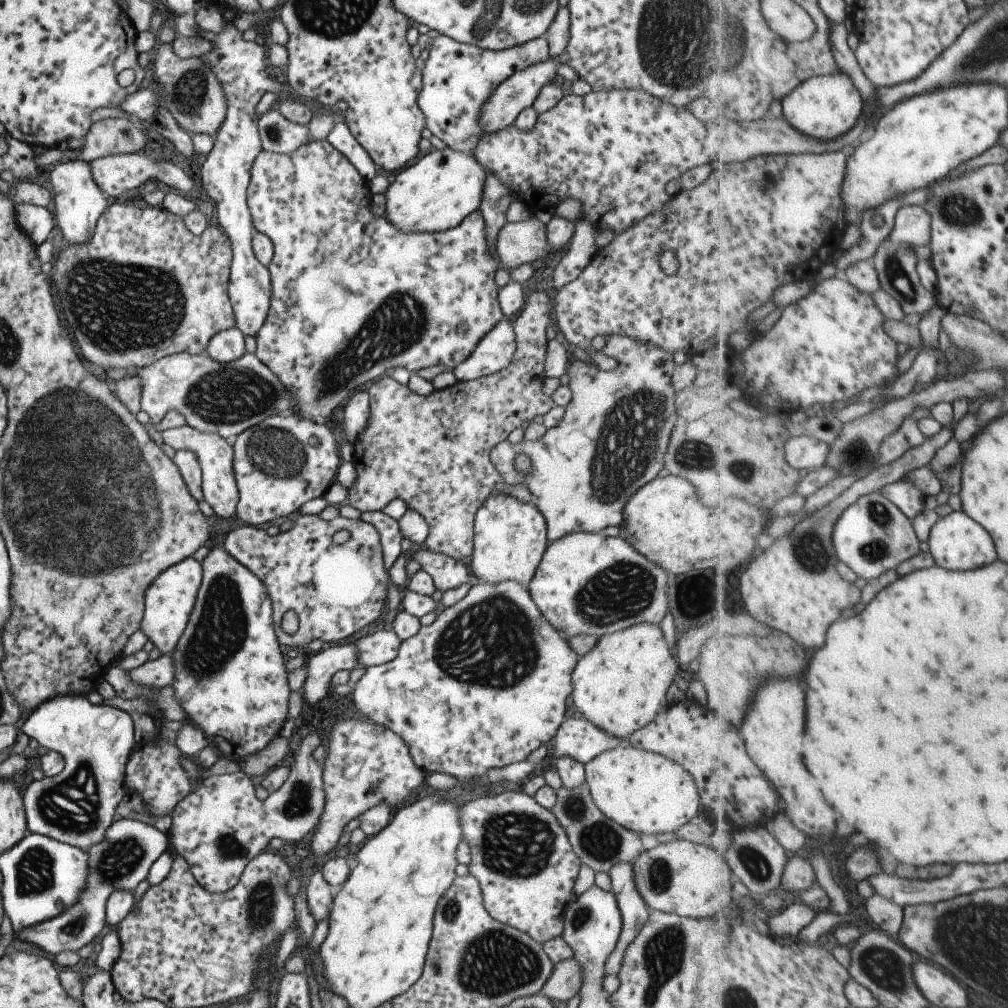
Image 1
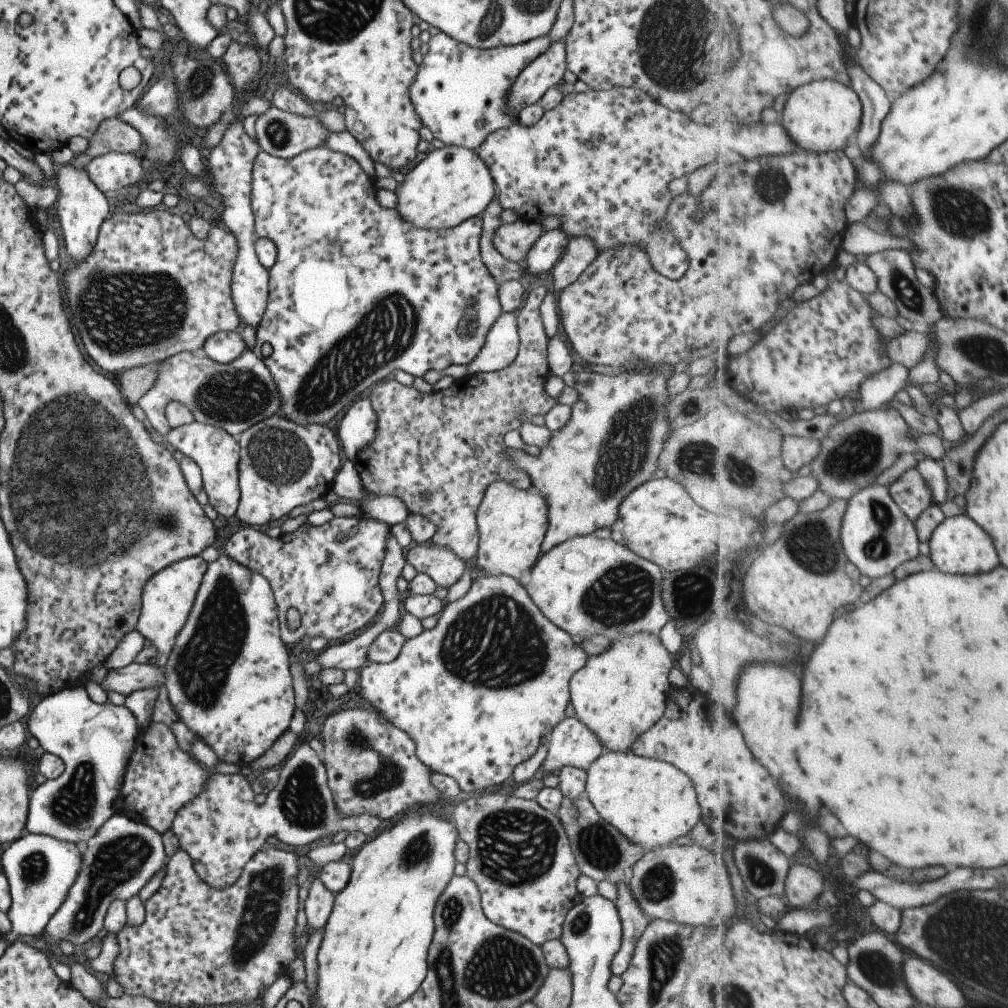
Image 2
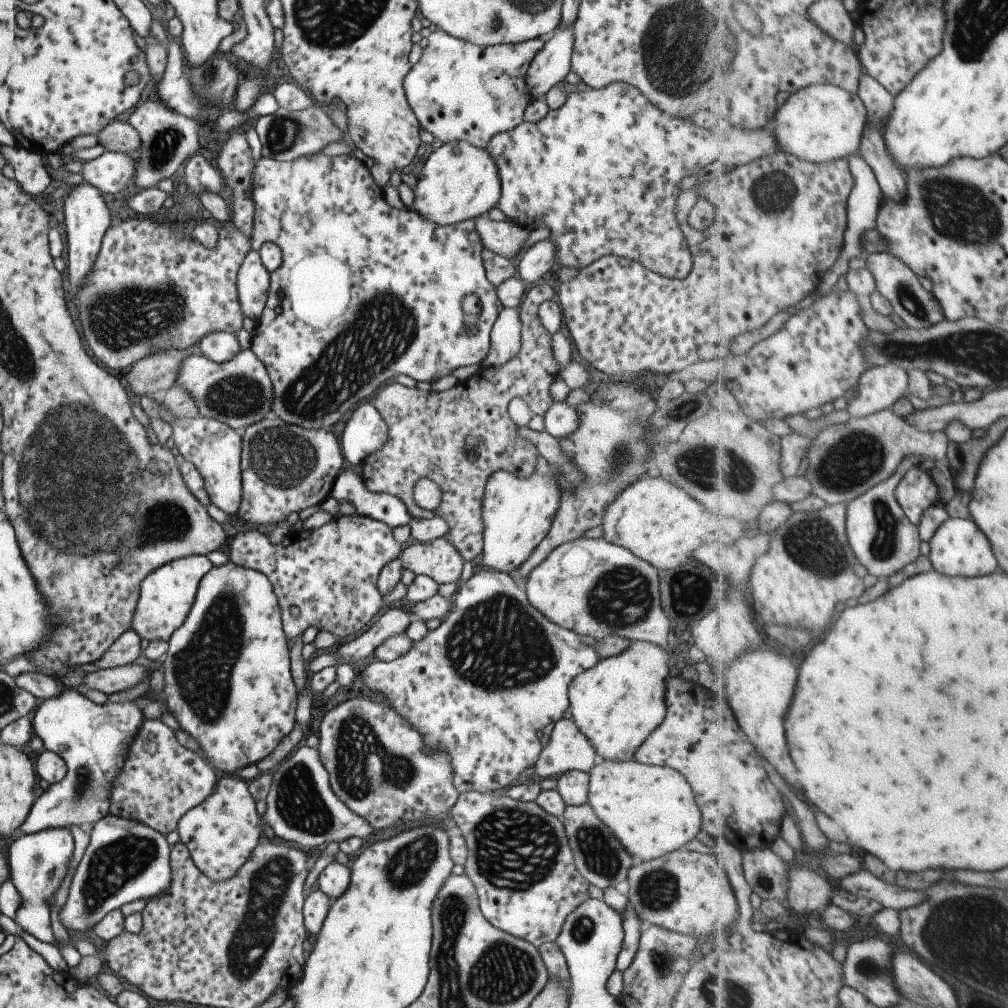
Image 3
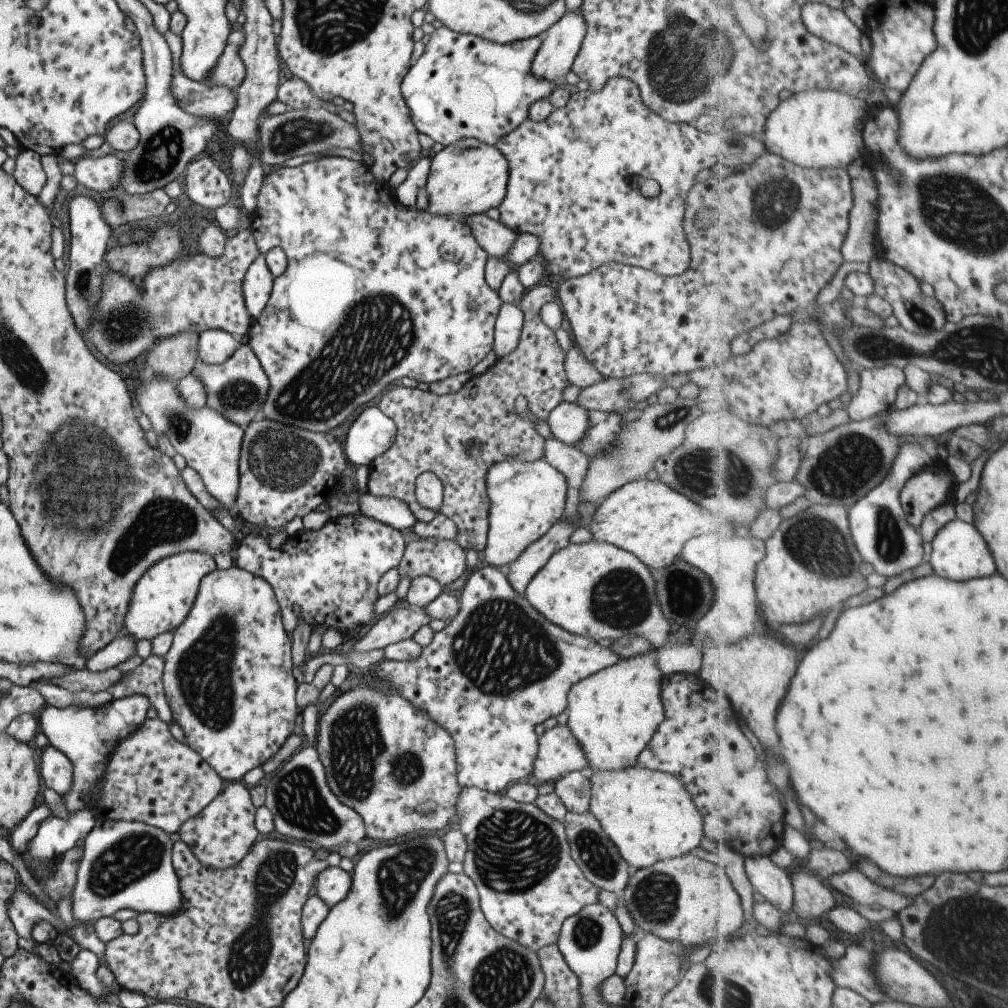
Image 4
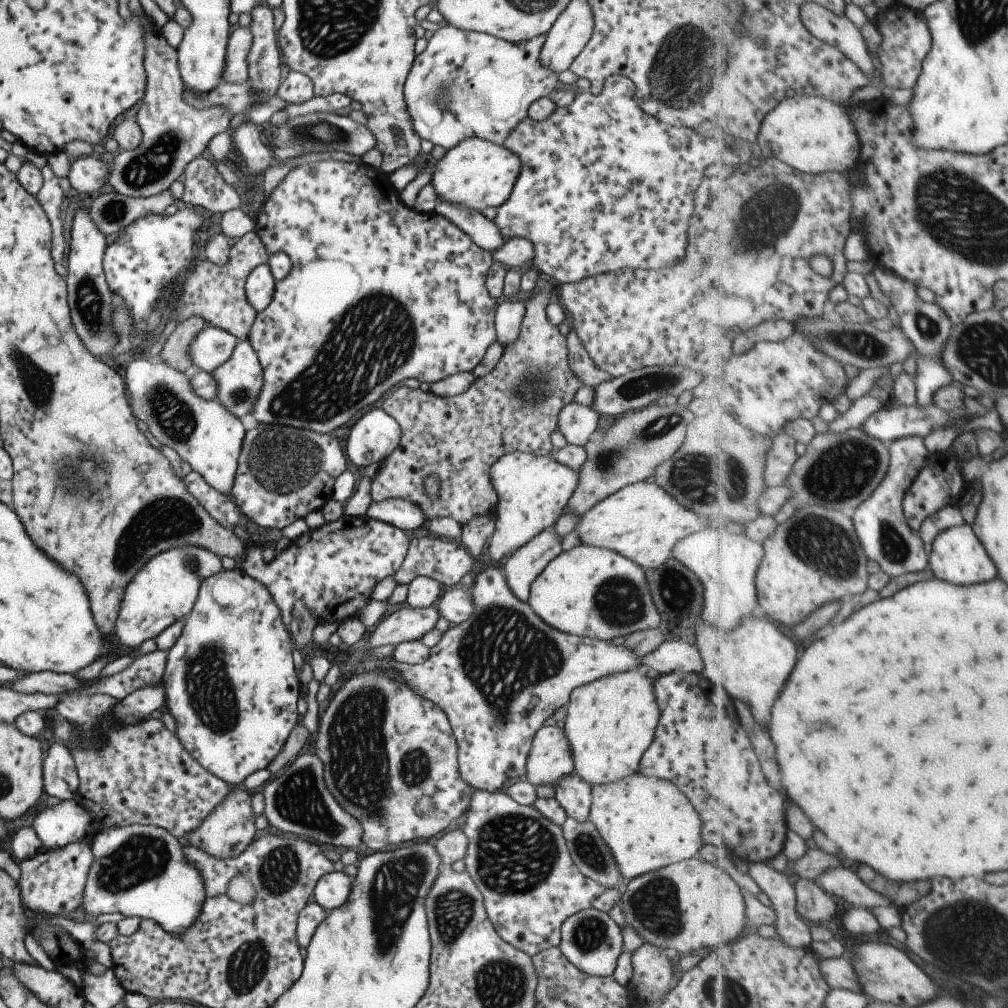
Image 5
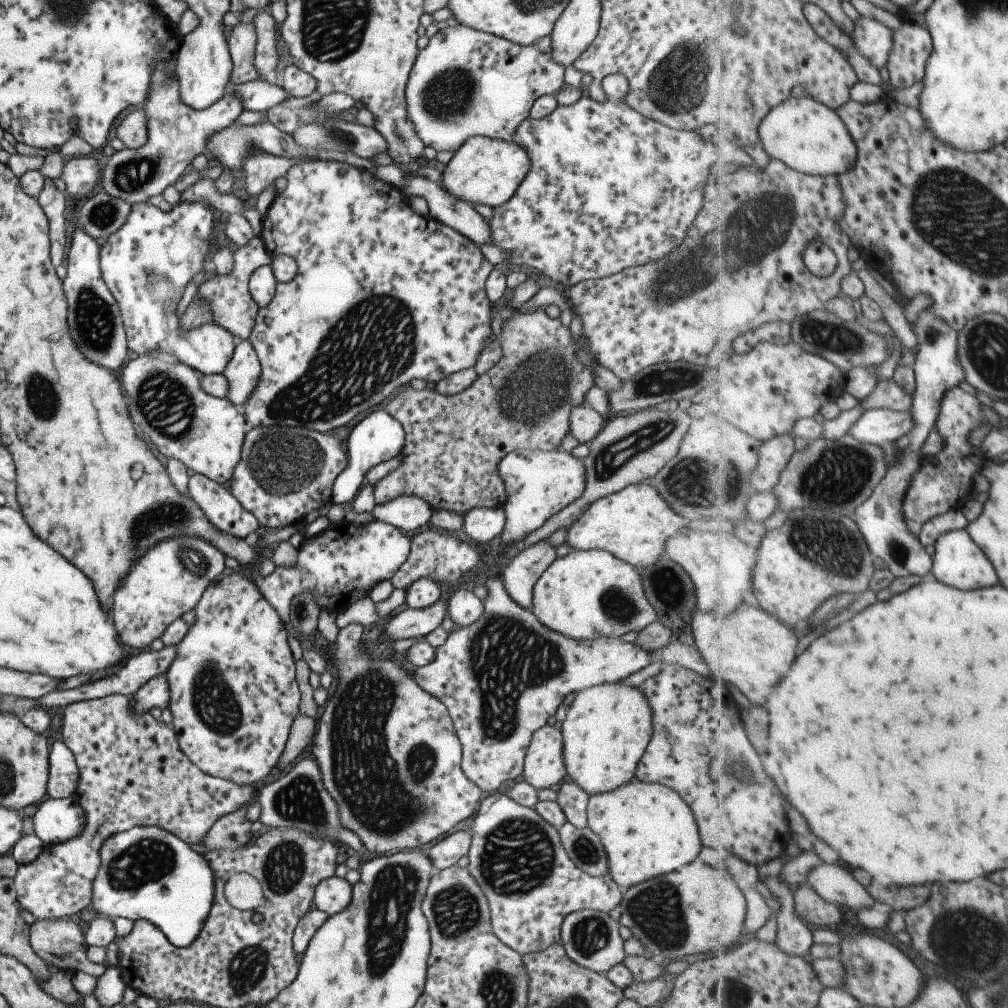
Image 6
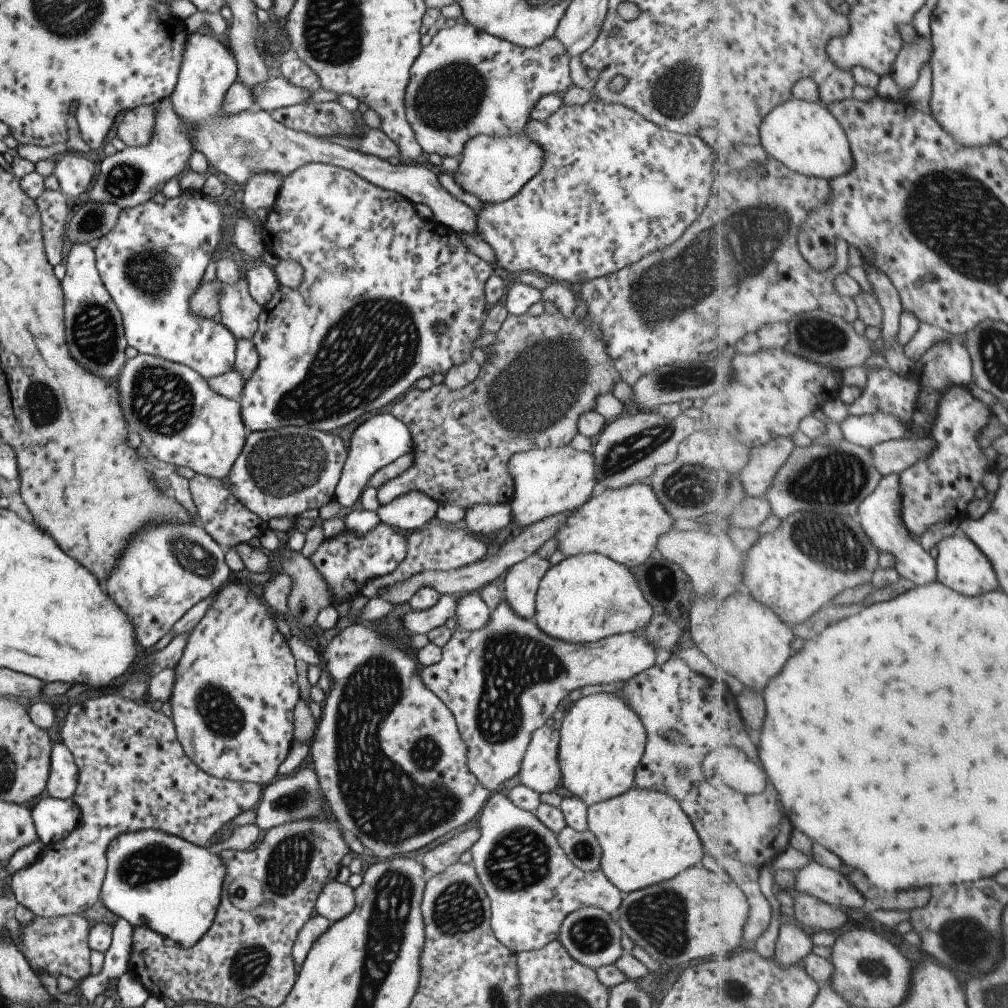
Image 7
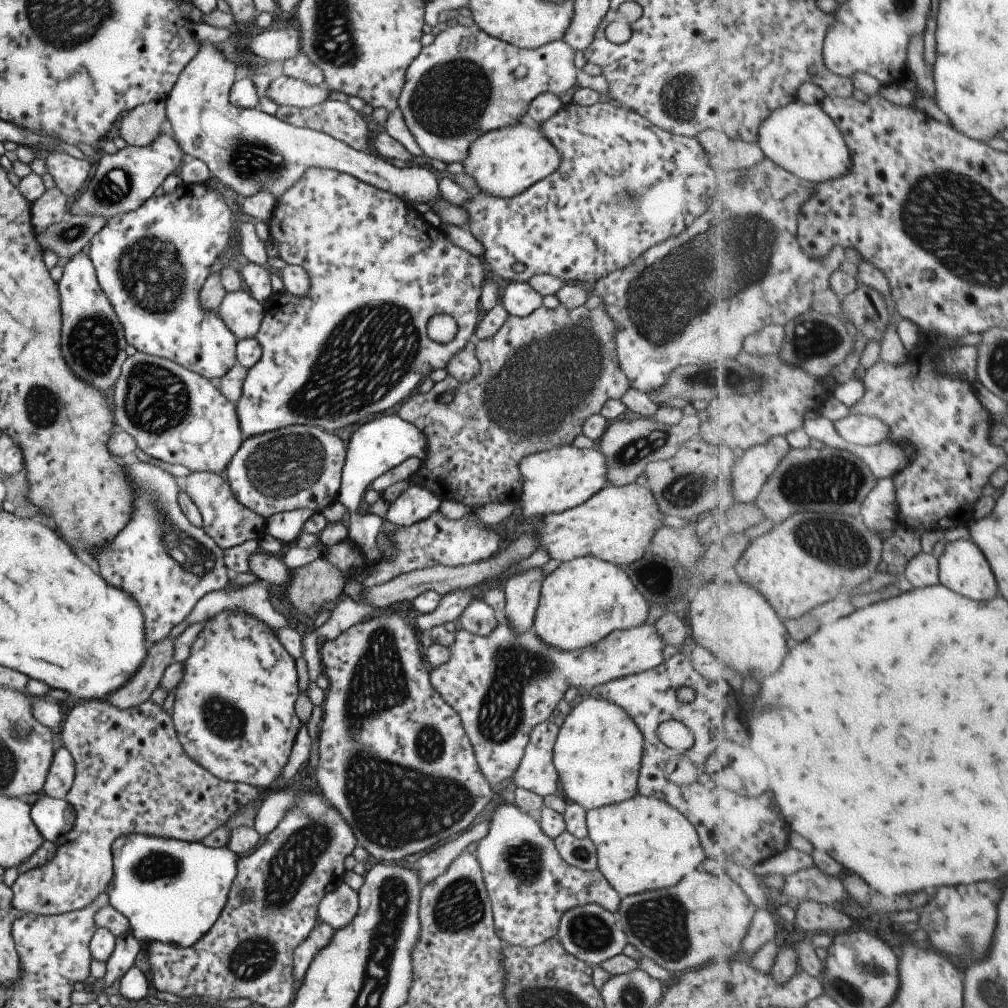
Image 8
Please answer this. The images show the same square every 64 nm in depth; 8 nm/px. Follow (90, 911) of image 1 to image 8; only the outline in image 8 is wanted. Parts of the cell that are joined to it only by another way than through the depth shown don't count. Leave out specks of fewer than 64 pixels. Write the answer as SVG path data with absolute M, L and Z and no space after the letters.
M125 835L118 836L113 843L111 843L111 860L112 860L112 875L108 880L107 886L104 889L108 904L115 910L118 910L129 923L130 932L138 940L141 950L144 950L147 943L159 942L166 948L181 948L190 947L195 944L206 933L211 925L217 920L221 909L225 904L230 884L233 883L236 873L236 860L238 856L231 852L228 848L209 848L201 843L188 843L187 841L177 839L164 839L163 837L156 837L153 835Z

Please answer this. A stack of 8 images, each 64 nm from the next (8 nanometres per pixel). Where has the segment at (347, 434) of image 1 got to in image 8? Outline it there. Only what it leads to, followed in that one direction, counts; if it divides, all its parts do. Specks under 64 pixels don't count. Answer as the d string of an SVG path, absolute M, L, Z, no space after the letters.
M395 413L383 414L362 424L349 438L336 500L346 508L347 512L355 513L364 492L374 478L381 476L387 469L398 465L406 458L415 456L422 461L425 449L425 437L413 425L401 420Z

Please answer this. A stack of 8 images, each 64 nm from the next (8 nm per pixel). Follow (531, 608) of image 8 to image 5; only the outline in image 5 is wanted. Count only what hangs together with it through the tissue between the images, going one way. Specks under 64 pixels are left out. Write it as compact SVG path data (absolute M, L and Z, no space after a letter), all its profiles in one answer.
M553 528L543 529L537 536L518 548L503 563L503 576L509 590L517 599L528 601L528 588L533 579L546 567L546 564L561 552L561 535L557 535Z

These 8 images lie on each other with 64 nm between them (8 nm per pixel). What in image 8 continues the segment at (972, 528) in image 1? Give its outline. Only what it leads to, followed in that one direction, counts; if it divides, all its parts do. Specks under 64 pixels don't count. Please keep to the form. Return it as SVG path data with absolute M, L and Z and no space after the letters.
M972 538L945 542L939 562L940 582L947 588L963 594L967 598L973 598L973 600L989 600L989 598L995 598L999 594L996 576L989 566L986 553L982 551L982 548L979 548L979 545Z

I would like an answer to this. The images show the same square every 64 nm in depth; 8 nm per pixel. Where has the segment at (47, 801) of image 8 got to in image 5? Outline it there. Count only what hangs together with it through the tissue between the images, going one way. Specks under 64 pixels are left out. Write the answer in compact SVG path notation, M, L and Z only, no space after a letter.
M75 799L39 810L31 826L40 842L39 850L45 851L83 841L94 830L90 814Z

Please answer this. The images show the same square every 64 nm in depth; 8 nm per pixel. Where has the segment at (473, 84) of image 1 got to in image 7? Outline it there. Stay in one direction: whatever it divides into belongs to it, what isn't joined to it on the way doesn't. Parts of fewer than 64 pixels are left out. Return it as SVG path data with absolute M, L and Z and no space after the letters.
M469 23L454 24L449 28L445 27L438 30L437 33L430 38L429 44L420 49L421 52L419 52L409 69L409 78L404 90L404 111L407 122L415 135L415 140L418 140L419 146L422 148L423 152L438 154L441 158L443 156L450 156L458 159L463 150L463 145L471 137L475 136L475 134L512 137L517 133L523 132L523 128L530 118L530 110L540 96L547 93L560 95L570 86L568 69L568 62L570 60L567 53L564 51L564 48L554 36L545 39L542 43L539 43L534 47L521 48L506 40L487 34L487 32L479 30Z

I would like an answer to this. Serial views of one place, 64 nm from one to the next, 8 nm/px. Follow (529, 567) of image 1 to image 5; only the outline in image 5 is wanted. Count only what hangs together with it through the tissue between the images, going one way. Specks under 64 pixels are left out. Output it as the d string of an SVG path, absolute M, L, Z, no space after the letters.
M513 451L498 458L488 472L496 494L491 516L494 529L485 544L486 557L493 562L505 561L543 529L551 528L565 509L577 484L578 474L554 462L549 455L533 457Z

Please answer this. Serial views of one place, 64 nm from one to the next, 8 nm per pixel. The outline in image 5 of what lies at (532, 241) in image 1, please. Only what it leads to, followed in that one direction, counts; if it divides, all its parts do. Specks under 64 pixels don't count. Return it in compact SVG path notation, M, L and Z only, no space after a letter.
M436 198L436 205L432 212L452 222L471 239L473 244L489 254L494 253L505 244L505 241L508 241L496 228L494 222L479 211L463 210L460 206L442 203Z

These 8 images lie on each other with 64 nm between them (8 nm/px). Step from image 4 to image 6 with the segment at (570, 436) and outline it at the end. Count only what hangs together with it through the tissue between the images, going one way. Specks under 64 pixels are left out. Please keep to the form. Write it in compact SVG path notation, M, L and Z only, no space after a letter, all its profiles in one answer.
M581 403L568 414L568 432L580 443L587 444L603 428L605 421L605 416Z

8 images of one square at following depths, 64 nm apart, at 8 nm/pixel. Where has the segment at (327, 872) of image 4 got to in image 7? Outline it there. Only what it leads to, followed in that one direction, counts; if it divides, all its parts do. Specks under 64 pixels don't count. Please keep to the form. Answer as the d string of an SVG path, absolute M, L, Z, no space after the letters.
M333 879L322 884L314 907L317 914L332 923L346 917L354 907L354 902L352 888L347 883Z

